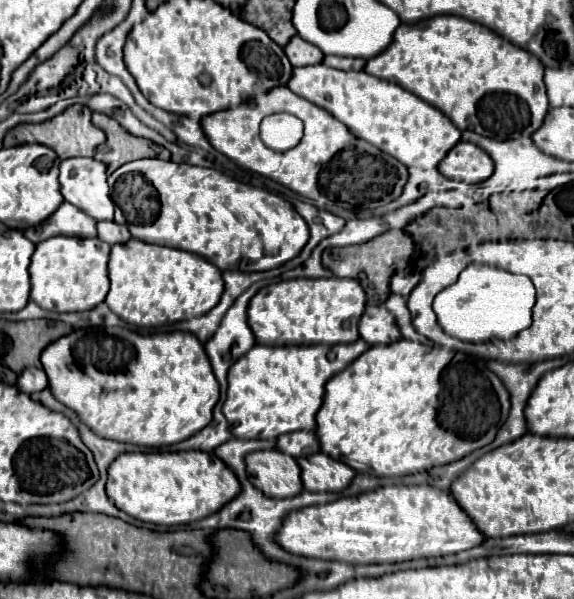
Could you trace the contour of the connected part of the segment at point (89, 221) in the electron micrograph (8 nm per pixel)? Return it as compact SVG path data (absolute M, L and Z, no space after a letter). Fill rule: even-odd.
M62 202L60 208L46 218L44 222L40 222L38 226L32 226L28 230L24 230L24 236L28 240L32 240L34 244L52 238L52 236L78 236L78 238L94 238L96 236L96 220L88 214L84 214L82 210L78 210L76 206Z

